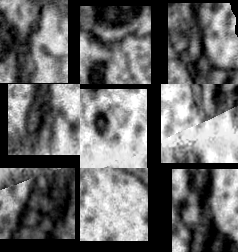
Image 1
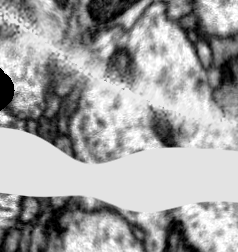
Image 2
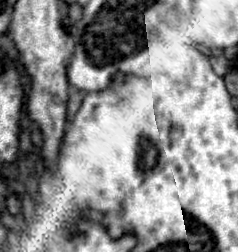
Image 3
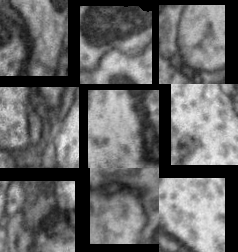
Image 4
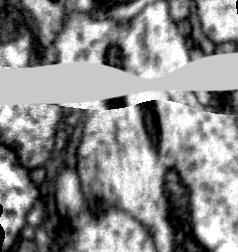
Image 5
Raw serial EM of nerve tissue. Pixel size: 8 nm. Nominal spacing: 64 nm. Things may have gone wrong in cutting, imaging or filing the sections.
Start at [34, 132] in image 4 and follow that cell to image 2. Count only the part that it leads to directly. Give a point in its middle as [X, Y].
[53, 101]

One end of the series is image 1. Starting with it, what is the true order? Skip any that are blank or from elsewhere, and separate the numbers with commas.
1, 5, 2, 4, 3

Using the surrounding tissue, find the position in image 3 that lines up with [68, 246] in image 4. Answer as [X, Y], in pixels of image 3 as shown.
[81, 243]

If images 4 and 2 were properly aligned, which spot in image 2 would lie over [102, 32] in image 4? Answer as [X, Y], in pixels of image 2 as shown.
[102, 16]

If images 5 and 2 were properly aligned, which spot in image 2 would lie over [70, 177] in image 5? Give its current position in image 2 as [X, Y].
[65, 141]

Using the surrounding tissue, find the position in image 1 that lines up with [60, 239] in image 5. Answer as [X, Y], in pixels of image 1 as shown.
[64, 193]

